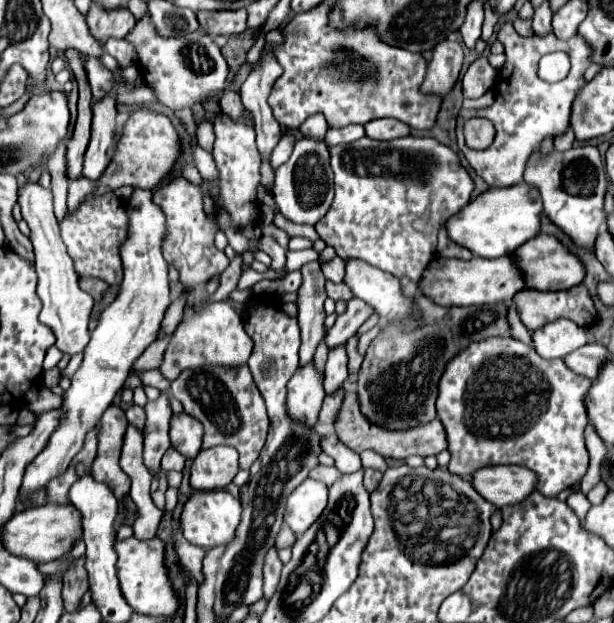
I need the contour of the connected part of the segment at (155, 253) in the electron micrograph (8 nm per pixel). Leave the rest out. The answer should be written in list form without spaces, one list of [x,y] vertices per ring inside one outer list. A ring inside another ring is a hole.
[[[136,189],[128,203],[130,229],[128,239],[120,249],[124,265],[124,281],[116,301],[100,315],[98,327],[92,331],[90,343],[84,351],[84,361],[72,377],[72,385],[64,391],[64,401],[60,405],[62,417],[56,431],[50,435],[46,447],[32,459],[24,471],[24,481],[20,487],[20,499],[26,501],[30,495],[42,491],[48,481],[62,475],[76,453],[84,445],[84,437],[92,431],[102,413],[112,405],[114,397],[124,387],[132,363],[144,353],[144,349],[156,339],[166,307],[170,305],[168,289],[168,265],[162,257],[162,237],[164,237],[164,215],[152,201],[152,191]]]

